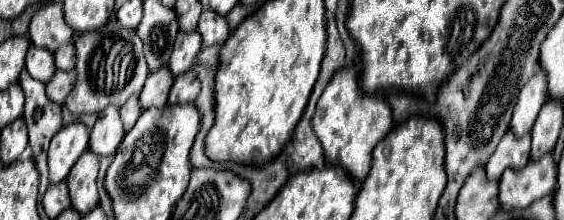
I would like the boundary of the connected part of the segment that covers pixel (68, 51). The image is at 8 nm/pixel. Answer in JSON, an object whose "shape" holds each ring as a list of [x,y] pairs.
{"shape":[[[73,41],[59,47],[59,51],[55,51],[55,65],[61,71],[69,71],[75,67],[75,45],[73,45]]]}

